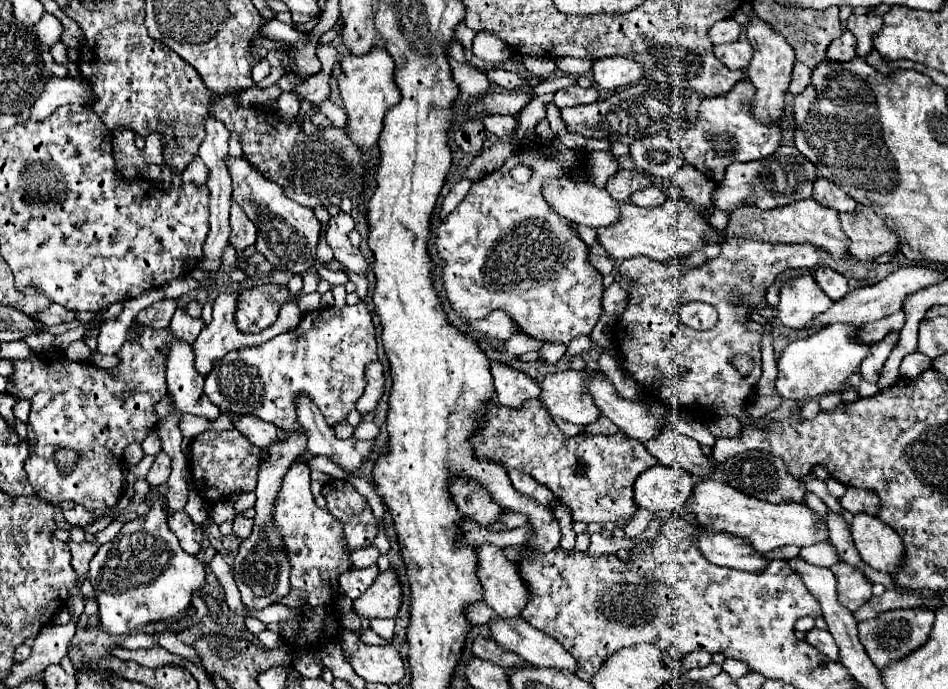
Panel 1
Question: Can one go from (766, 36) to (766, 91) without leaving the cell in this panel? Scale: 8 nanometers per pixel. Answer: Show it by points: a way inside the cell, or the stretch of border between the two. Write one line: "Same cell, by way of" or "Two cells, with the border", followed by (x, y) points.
Same cell, by way of (773, 64)

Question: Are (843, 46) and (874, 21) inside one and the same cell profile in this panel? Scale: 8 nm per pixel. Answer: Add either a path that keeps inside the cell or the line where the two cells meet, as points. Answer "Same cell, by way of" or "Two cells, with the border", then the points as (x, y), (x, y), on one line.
Two cells, with the border (845, 28), (847, 30), (850, 30), (857, 39), (857, 56)

